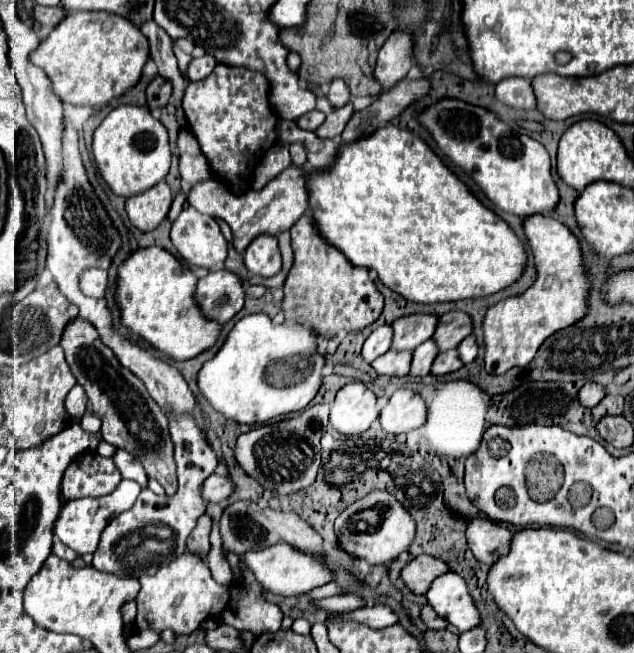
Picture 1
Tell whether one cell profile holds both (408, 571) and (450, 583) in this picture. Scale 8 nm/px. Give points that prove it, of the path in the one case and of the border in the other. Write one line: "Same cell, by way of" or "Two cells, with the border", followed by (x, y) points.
Two cells, with the border (425, 595), (428, 592), (429, 586), (432, 586), (433, 580), (436, 580), (440, 575), (449, 573), (451, 570)

